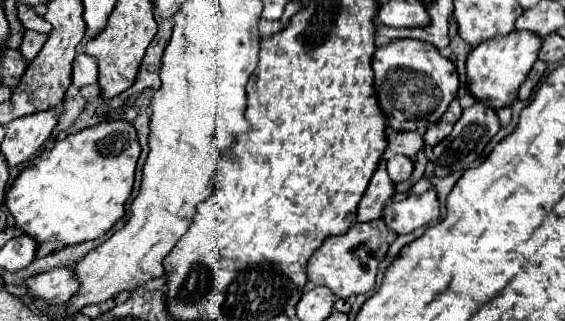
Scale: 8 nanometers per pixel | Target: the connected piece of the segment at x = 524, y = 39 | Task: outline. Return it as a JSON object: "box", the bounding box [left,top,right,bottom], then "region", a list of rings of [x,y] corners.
{"box":[466,29,542,109],"region":[[[518,29],[510,31],[508,35],[496,35],[488,41],[482,41],[478,47],[474,47],[468,53],[468,61],[466,61],[470,93],[480,101],[488,101],[496,109],[510,105],[518,95],[520,83],[526,79],[528,71],[538,59],[540,47],[542,47],[542,39],[536,33],[518,31]]]}

